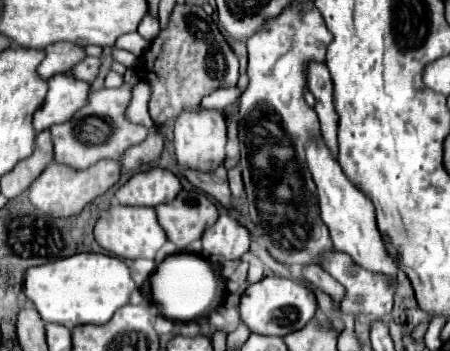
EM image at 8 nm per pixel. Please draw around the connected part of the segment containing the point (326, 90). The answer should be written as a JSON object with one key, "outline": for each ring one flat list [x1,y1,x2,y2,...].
{"outline":[[310,64,308,68,308,90,314,94,316,98,316,114,320,118,320,126,322,126,322,138,324,144,330,148,332,156,336,158,338,152,338,114,334,110,334,86,332,86,332,78,330,72,324,64]]}

